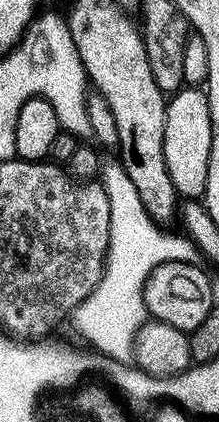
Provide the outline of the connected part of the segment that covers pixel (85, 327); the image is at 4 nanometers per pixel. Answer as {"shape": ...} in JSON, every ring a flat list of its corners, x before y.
{"shape":[[119,163,104,166,105,193,111,207,111,227,109,233,109,251,105,254,105,266,101,275,101,281,90,293,77,305,71,313,71,322,90,341,92,348,98,354,106,358,113,358,120,362,128,362,133,355,133,335,137,332,137,326,146,320,145,302,141,299,139,286,149,270,155,265,162,265,164,261,174,260,173,245,164,237,162,230,149,220,145,214,143,203,137,200,135,183,125,174,125,168]]}

